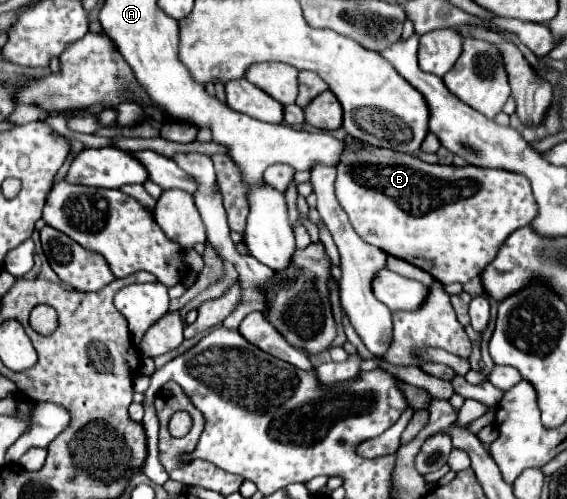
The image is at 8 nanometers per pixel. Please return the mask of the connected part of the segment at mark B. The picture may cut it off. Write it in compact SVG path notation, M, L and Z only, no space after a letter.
M346 144L348 152L344 152L344 160L340 160L338 168L338 178L336 178L336 198L340 202L340 206L344 208L344 212L350 218L350 224L354 226L354 230L358 232L360 238L364 238L368 244L378 246L380 250L384 250L386 254L406 260L418 268L422 268L424 272L428 272L434 280L442 282L442 284L452 284L452 282L460 282L466 284L468 280L472 280L474 276L478 276L488 262L494 260L498 248L504 244L504 240L518 228L530 224L536 218L536 200L532 196L532 188L530 182L520 176L520 174L512 174L506 170L490 170L490 168L476 168L476 166L442 166L442 164L428 164L424 160L420 160L418 156L410 156L410 154L400 154L396 150L390 148L376 148L370 144Z

